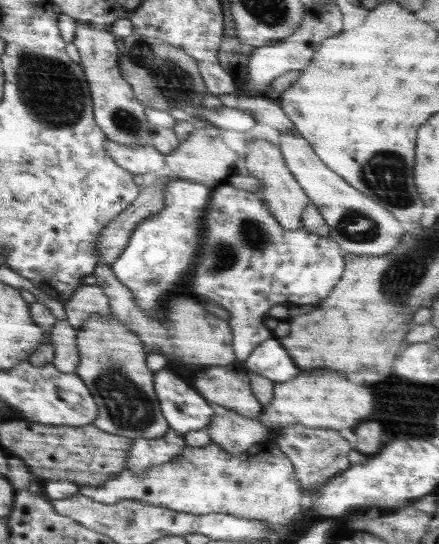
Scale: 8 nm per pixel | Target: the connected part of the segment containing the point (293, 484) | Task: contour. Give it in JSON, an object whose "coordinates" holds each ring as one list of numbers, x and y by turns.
{"coordinates":[[269,438,238,457,226,455,213,443,199,448,186,445,178,457,165,464,148,468,141,474,123,470,102,487,80,487,79,494,108,506,118,500,138,500,140,504,162,506,173,512,228,514,272,525,291,524,305,509,291,461]]}

